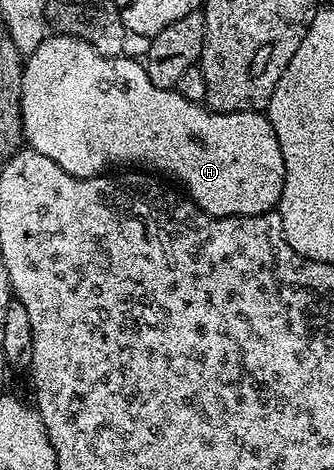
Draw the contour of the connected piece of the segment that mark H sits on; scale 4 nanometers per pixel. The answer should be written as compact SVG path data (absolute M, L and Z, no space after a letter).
M52 34L39 46L32 55L26 56L22 64L23 84L20 86L21 117L23 118L23 137L30 150L41 153L41 157L49 157L49 161L57 161L65 173L78 179L94 179L108 169L106 167L119 167L124 163L124 168L131 169L136 163L136 168L146 169L160 176L172 175L179 179L178 186L197 204L207 215L221 217L249 217L250 215L264 215L267 211L278 208L281 189L285 185L285 157L281 157L281 145L277 145L277 133L273 133L273 125L267 120L266 114L261 111L213 111L203 103L194 103L174 89L161 89L149 81L149 73L144 69L142 62L137 58L116 57L102 55L85 41L68 35Z

